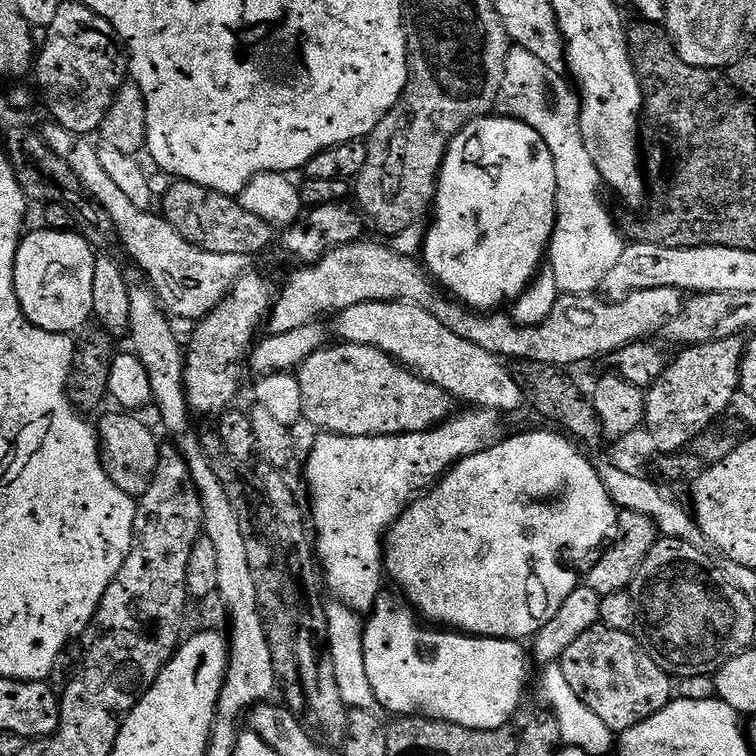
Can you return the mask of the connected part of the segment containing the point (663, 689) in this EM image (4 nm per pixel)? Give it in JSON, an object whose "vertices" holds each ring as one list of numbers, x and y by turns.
{"vertices":[[603,626,586,630,559,663,574,694,616,734,638,726,638,722,650,718,674,699,673,677,656,665,632,632]]}

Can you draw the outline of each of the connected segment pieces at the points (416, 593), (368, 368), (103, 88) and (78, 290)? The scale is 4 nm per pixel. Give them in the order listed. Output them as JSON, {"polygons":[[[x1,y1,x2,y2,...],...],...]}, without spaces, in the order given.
{"polygons":[[[552,431,554,432,520,432,509,440,501,439,486,452,476,452,473,456,464,457,448,469,430,490,415,497,392,523,386,533,386,551,382,561,387,579,393,580,404,591,403,599,425,621,469,636,493,636,499,640,527,641,535,637,546,621,554,618,554,614,558,614,558,606,562,606,562,602,566,602,566,598,570,598,572,591,578,587,575,574,564,568,563,562,560,561,560,551,563,548,599,549,613,535,618,524,618,509,602,482,597,465,592,465,587,460,589,457,579,448,580,453,575,448,577,445,567,435]],[[335,343,311,352,295,373,298,386,302,386,303,419,320,428,316,430,343,436,401,436,407,432,429,432,453,415,454,401,449,392,424,380,392,356,374,346]],[[83,2,61,3,47,31,44,45,34,60,34,77,52,115,49,117,80,136,99,133,117,90,129,79,127,51,118,43,114,26]],[[59,230,29,231,21,239,14,262,14,290,18,294,18,302,22,314,34,326,47,332,76,334,87,320,93,319,94,306,94,266,97,253,92,252,88,240,79,236,79,231,61,232]]]}

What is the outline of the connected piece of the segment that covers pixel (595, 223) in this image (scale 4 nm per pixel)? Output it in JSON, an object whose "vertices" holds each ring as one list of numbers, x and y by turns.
{"vertices":[[509,47,506,54,506,70,502,74,502,82,500,83,500,95,498,97,498,108,501,108,505,117,513,120,520,120,523,124,530,125,534,130,538,130,538,134,546,142,546,146,550,150,550,154,554,158,554,170,556,171,556,229,552,231,552,243,546,253,550,266,554,270,554,282,558,282,561,293,565,296,587,296,595,293,601,287,606,278,606,274,610,274,610,270,614,270,614,266,618,266,618,258,622,258,622,250,626,246,625,237,616,229,616,224,612,221,612,216,608,213,608,208,604,205,604,200,600,197,600,188,602,189,602,181,598,174,598,166,594,166,594,161,590,158,590,153,586,151,586,142,582,138,582,130,580,129,580,114,582,111,582,101,575,91,570,87,569,81,559,76,559,71,554,70,553,65,541,62,538,58,534,58,534,54,530,54,530,50]]}

